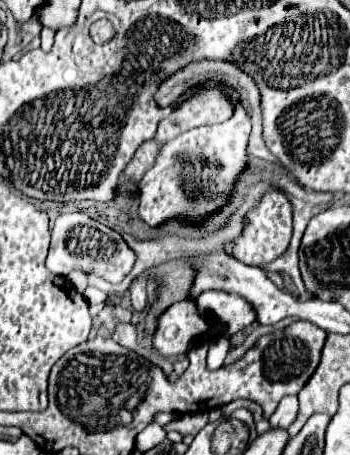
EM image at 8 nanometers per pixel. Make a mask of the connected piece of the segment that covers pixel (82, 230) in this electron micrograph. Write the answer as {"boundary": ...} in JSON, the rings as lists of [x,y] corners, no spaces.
{"boundary":[[[63,213],[55,219],[51,229],[51,249],[47,257],[47,269],[55,275],[67,275],[71,271],[85,271],[103,277],[109,283],[121,283],[135,263],[135,253],[127,247],[121,235],[107,225],[89,219],[85,213]]]}

